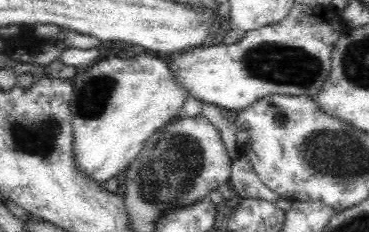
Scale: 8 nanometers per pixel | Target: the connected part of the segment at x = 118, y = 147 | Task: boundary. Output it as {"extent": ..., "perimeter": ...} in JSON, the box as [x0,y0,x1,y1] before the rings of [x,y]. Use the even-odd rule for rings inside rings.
{"extent":[70,53,189,185],"perimeter":[[[141,53],[141,55],[131,55],[131,57],[125,57],[125,61],[121,61],[121,59],[105,59],[105,61],[99,61],[99,63],[94,62],[86,71],[87,73],[83,73],[83,75],[76,74],[71,79],[74,88],[70,100],[73,123],[73,164],[75,164],[75,170],[77,170],[82,177],[92,179],[92,182],[96,183],[96,185],[104,185],[109,179],[117,177],[117,175],[120,175],[130,167],[133,159],[135,159],[141,152],[141,149],[143,149],[144,141],[147,138],[150,138],[163,125],[175,121],[175,119],[182,114],[183,105],[189,96],[172,81],[172,73],[170,73],[168,67],[159,58],[153,55],[143,55],[143,53]]]}

